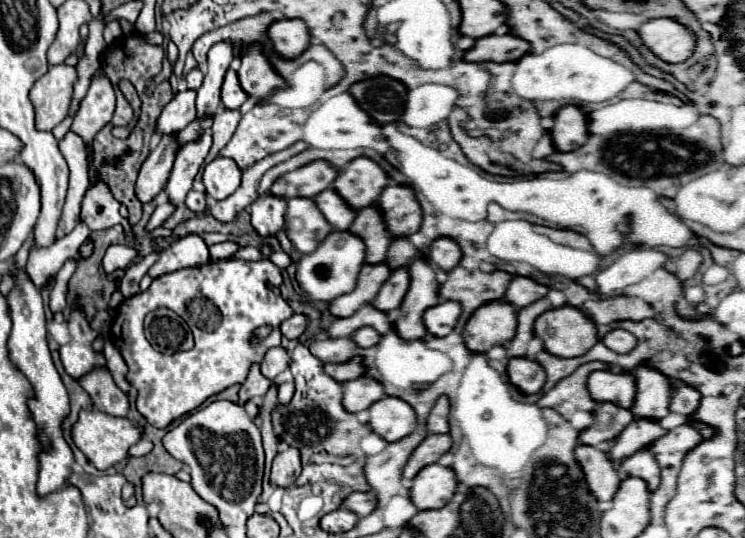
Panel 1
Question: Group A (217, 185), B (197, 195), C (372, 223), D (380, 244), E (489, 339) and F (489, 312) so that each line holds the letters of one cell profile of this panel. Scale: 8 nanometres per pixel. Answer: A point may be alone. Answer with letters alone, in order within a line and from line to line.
A
B
C D
E F

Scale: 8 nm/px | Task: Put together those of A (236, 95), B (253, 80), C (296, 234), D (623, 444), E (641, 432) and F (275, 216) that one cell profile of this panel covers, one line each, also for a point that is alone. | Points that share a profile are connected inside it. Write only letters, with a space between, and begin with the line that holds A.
A
B
C
D E
F

